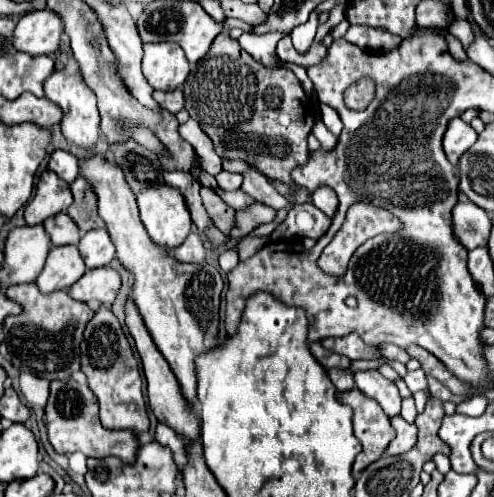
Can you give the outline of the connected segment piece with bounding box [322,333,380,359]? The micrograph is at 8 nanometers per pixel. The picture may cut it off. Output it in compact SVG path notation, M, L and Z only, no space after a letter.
M350 333L340 339L326 339L322 341L326 349L332 349L334 353L342 353L348 359L378 359L380 351L376 347L366 345L356 333Z

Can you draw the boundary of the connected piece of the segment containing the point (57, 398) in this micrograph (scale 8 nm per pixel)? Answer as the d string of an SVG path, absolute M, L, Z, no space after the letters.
M52 381L50 397L46 403L46 429L48 441L56 449L56 453L84 453L86 457L118 457L124 463L132 463L136 459L138 439L132 431L108 431L102 429L98 419L98 401L88 385L80 385L76 381Z

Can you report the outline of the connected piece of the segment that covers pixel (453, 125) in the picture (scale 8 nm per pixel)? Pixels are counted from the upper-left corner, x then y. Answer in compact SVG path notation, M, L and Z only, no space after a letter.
M460 117L452 119L444 133L444 151L446 151L448 161L456 165L460 155L468 151L476 143L476 139L478 139L476 131L466 121L462 121Z

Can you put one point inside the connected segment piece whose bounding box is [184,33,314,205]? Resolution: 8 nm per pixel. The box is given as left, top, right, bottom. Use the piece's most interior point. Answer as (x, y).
(262, 116)

